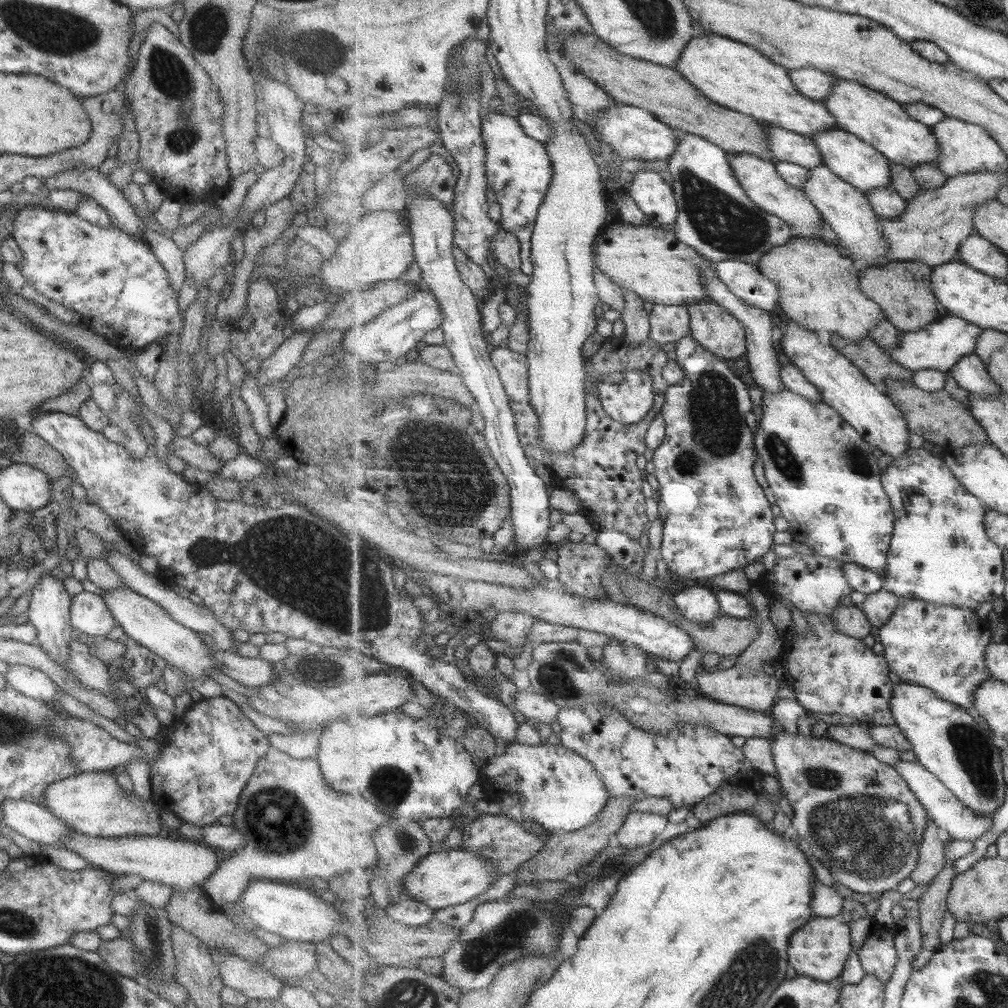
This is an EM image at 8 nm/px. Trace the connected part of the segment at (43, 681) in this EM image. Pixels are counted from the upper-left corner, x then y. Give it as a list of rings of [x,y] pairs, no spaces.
[[[8,665],[4,677],[6,684],[19,694],[54,705],[59,688],[44,672],[23,665]]]

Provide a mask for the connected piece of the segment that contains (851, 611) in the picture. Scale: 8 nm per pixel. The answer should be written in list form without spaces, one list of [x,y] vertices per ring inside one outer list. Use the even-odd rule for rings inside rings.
[[[837,606],[831,617],[839,632],[858,639],[871,634],[873,625],[860,606]]]

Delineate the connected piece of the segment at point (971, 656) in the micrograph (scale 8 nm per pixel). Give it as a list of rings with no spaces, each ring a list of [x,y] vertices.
[[[901,599],[898,610],[889,619],[889,622],[879,629],[879,640],[884,647],[883,655],[886,657],[887,662],[890,664],[892,672],[897,673],[903,680],[903,682],[917,683],[927,688],[932,688],[937,694],[942,697],[943,700],[951,701],[952,703],[958,704],[967,710],[973,710],[974,694],[978,689],[978,686],[988,678],[993,677],[990,668],[986,663],[986,648],[991,644],[991,629],[989,629],[989,622],[986,617],[979,617],[975,613],[975,610],[970,608],[959,608],[959,607],[943,607],[935,605],[933,603],[925,603],[923,600],[911,600]]]

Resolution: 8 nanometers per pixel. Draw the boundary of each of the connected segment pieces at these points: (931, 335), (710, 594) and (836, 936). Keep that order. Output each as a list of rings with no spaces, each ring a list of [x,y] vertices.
[[[950,315],[923,330],[902,331],[899,333],[898,343],[890,349],[885,349],[901,366],[914,372],[927,369],[951,372],[962,356],[976,354],[977,341],[983,331],[984,329],[979,328],[977,324],[971,324],[958,316]]]
[[[689,587],[673,596],[683,617],[698,623],[710,623],[722,616],[721,604],[714,588]]]
[[[815,916],[793,936],[789,948],[789,965],[795,969],[797,975],[832,982],[842,976],[852,950],[849,923],[842,922],[838,918]]]

